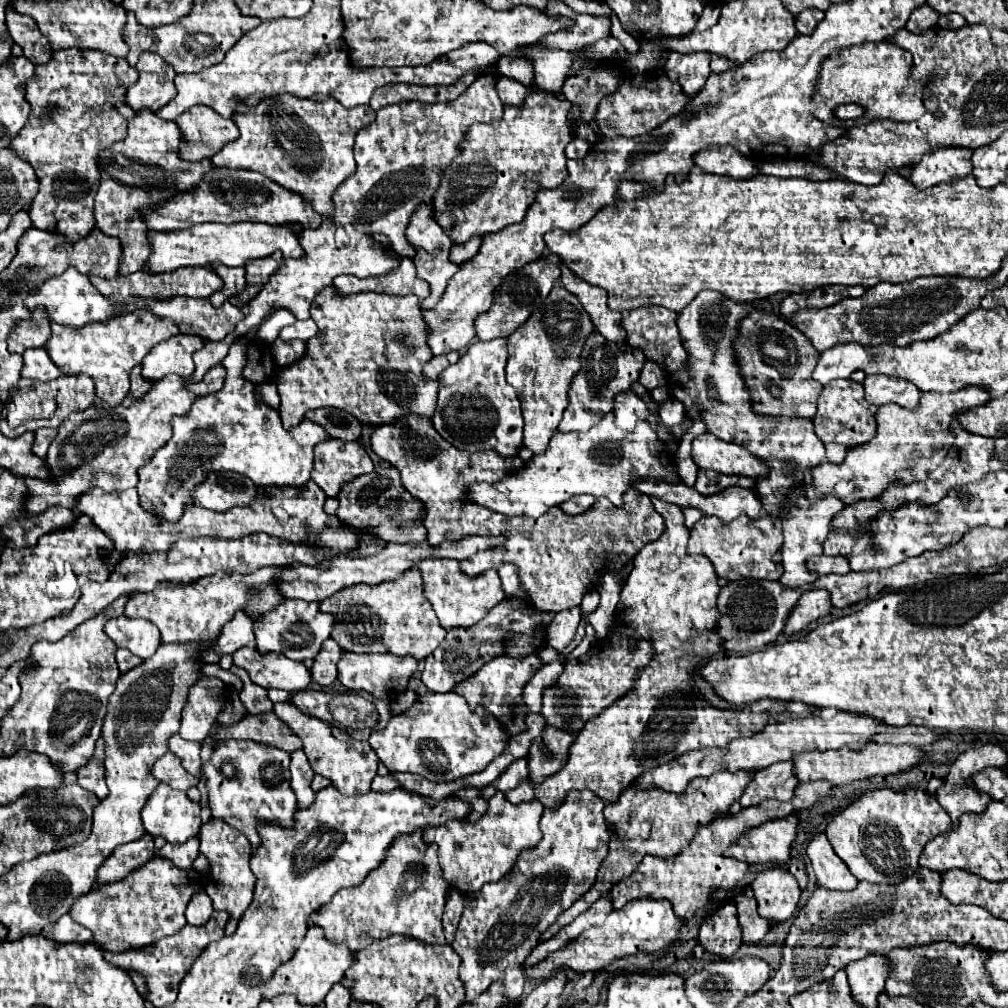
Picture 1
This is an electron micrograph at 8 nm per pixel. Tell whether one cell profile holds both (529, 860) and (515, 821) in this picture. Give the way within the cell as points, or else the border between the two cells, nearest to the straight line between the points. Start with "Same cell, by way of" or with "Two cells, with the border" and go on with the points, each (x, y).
Two cells, with the border (496, 882), (512, 872), (518, 857), (525, 850), (532, 849), (542, 840), (543, 833), (540, 831), (539, 822), (545, 809)

